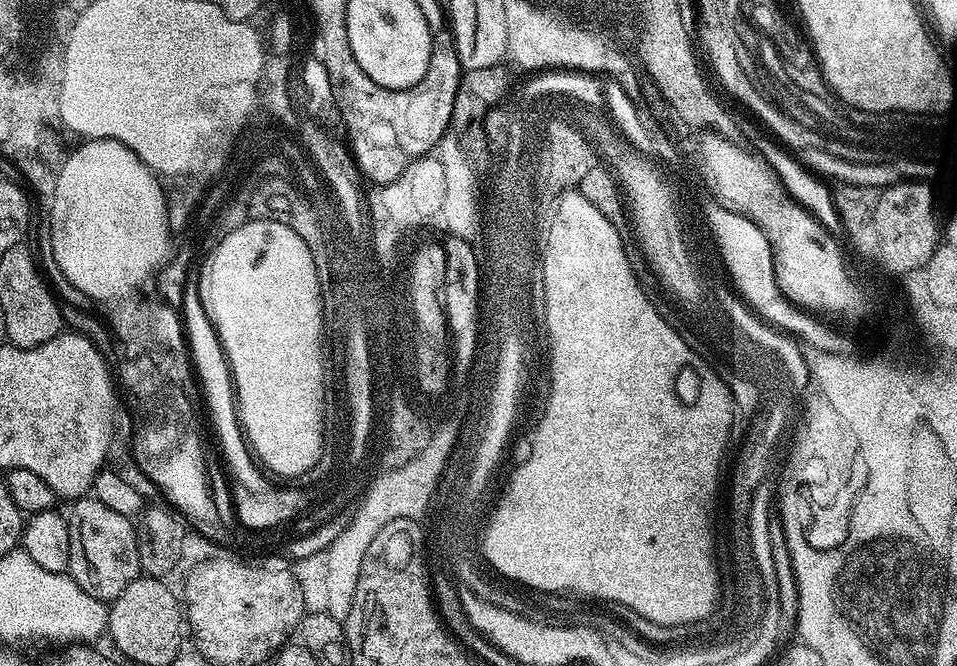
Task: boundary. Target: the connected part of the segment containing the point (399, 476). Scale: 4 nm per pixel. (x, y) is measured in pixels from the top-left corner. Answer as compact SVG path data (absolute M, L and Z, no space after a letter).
M437 446L425 452L411 468L404 468L403 472L397 472L396 475L388 476L388 479L380 480L372 490L372 495L363 497L359 501L360 509L354 514L351 513L346 530L342 530L338 538L334 538L334 542L323 557L323 560L325 559L323 611L329 612L334 619L341 622L350 614L354 606L354 590L358 586L362 558L366 558L366 546L374 542L374 534L378 534L378 530L382 530L386 522L416 520L424 511L429 511L449 453L449 449L444 446Z

